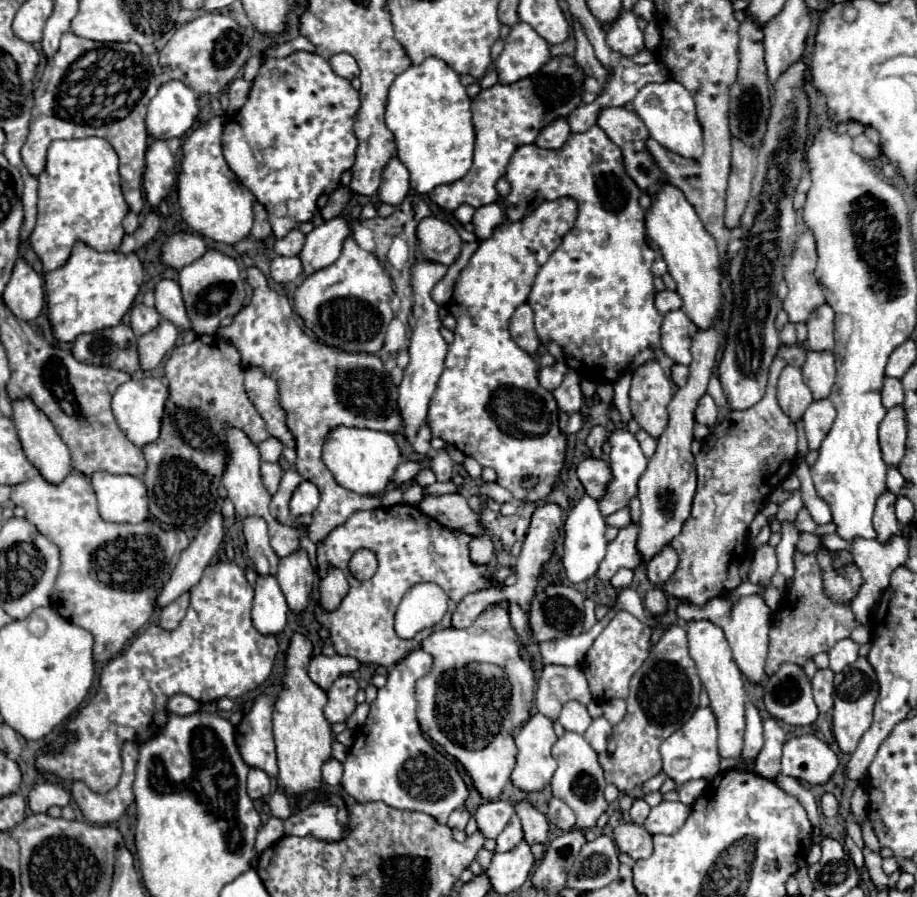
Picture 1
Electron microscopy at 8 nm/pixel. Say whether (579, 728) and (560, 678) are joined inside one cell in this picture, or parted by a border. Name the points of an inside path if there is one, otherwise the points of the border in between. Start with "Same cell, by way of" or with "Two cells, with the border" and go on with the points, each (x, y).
Two cells, with the border (556, 722), (566, 702), (571, 702), (572, 700), (575, 700), (586, 707)

